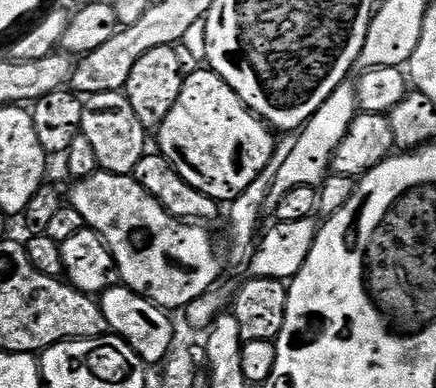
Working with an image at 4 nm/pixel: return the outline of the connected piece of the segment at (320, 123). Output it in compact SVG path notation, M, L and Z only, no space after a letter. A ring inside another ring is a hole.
M348 79L344 83L340 83L340 87L336 87L336 91L332 91L332 95L328 95L328 99L320 107L320 111L316 111L316 115L307 119L305 125L299 130L298 142L279 170L276 181L266 197L265 212L272 213L281 199L284 199L284 195L296 186L321 186L331 172L334 153L340 147L344 135L348 135L348 127L352 127L359 112L358 86L353 80Z

